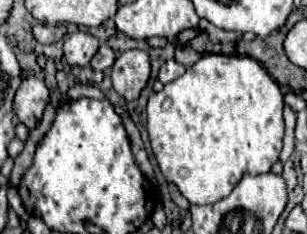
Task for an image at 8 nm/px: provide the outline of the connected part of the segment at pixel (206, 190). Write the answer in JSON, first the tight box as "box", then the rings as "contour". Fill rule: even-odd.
{"box":[146,54,284,204],"contour":[[[204,54],[184,76],[168,82],[148,100],[146,128],[162,174],[168,182],[178,186],[190,204],[214,204],[226,198],[240,182],[242,174],[270,172],[272,164],[278,160],[284,138],[282,106],[280,86],[256,60],[250,56]]]}

